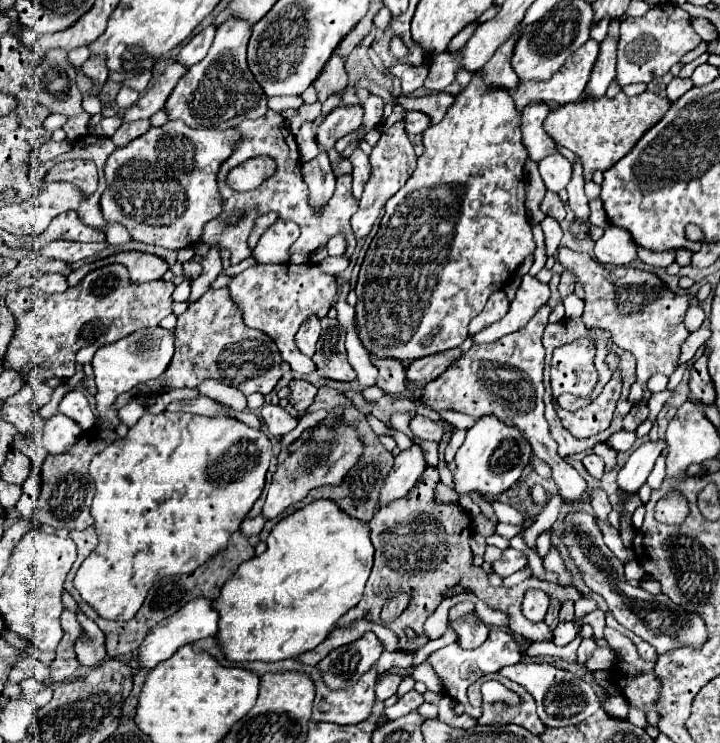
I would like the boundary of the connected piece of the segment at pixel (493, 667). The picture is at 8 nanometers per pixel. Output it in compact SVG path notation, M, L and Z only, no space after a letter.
M491 630L489 638L481 644L481 648L463 650L459 644L449 644L449 646L433 652L425 662L431 664L431 668L439 674L445 692L451 698L455 698L457 702L461 702L465 706L465 714L469 714L473 718L479 718L481 710L475 710L469 704L469 700L467 700L467 688L469 688L469 684L473 684L475 680L479 680L485 674L499 672L503 666L517 664L519 662L519 644L517 644L517 640L507 630Z

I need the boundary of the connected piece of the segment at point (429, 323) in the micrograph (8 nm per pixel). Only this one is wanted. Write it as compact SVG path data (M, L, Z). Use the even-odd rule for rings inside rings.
M481 70L477 74L471 74L471 82L467 84L467 88L463 88L455 96L455 102L447 110L445 118L437 126L431 126L423 132L425 152L423 152L423 156L419 156L417 168L411 174L411 178L407 180L407 184L385 204L385 214L381 218L381 226L379 226L375 238L371 240L371 246L365 254L363 264L361 264L359 280L355 286L355 292L357 292L357 306L355 306L357 314L355 316L357 316L357 324L359 324L359 332L361 332L359 338L365 346L365 350L369 350L371 354L377 354L381 358L417 360L427 354L439 354L449 348L461 346L463 340L469 336L469 332L467 332L469 322L483 310L487 298L495 290L501 290L515 276L515 270L521 266L521 262L535 250L535 240L533 240L531 224L529 224L527 210L525 210L523 164L525 164L527 152L521 144L521 130L519 130L521 114L517 114L517 108L513 106L513 96L509 94L509 90L489 90L489 86L485 86L483 78L485 78L485 74Z

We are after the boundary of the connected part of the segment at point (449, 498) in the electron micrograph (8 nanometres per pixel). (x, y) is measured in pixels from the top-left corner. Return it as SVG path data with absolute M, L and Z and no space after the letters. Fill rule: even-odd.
M439 482L435 491L435 499L437 503L457 503L458 496L457 494L444 485L442 482Z

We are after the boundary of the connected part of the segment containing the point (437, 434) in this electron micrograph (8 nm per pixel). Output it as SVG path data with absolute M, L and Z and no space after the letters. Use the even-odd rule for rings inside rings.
M413 416L409 422L409 430L421 440L435 440L435 442L439 442L443 434L443 428L425 416Z

